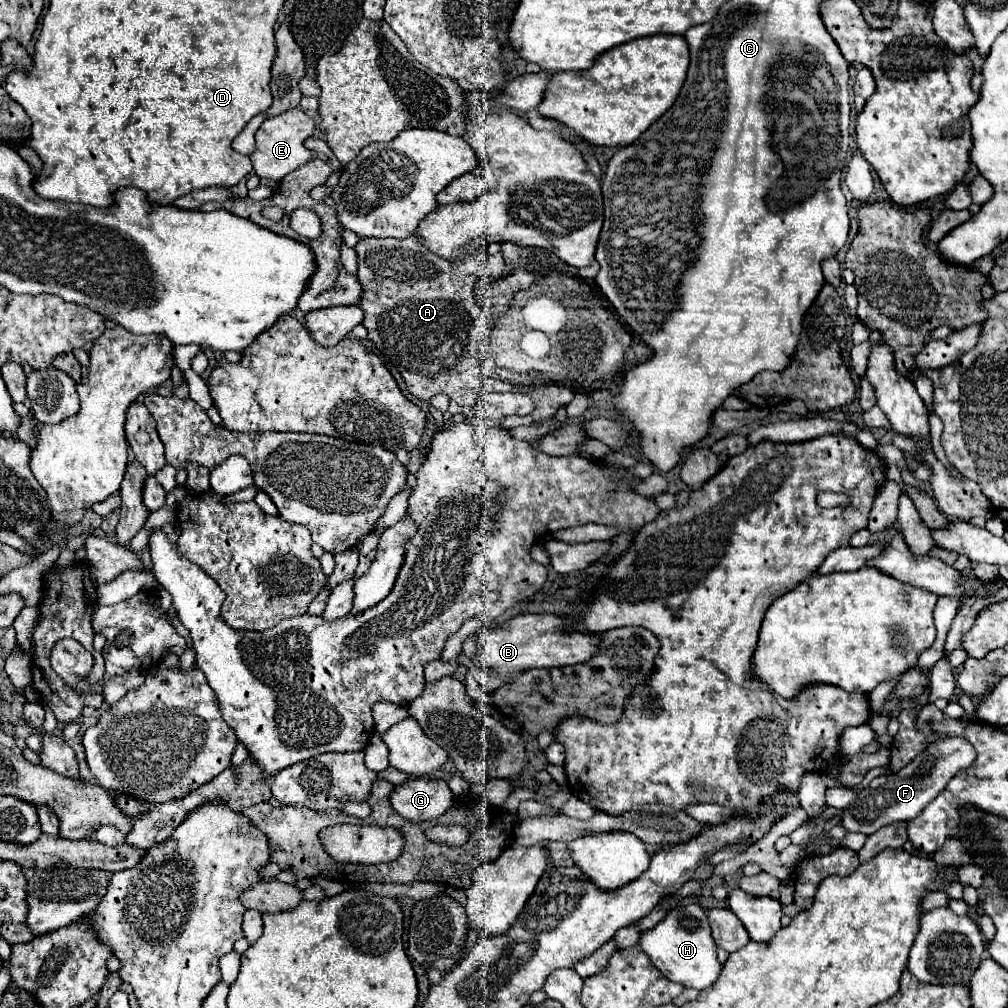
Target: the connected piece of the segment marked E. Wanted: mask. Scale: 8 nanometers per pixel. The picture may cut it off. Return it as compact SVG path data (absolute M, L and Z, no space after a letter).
M290 109L282 115L266 119L256 133L256 151L250 155L254 171L258 177L268 177L280 181L286 173L298 169L312 159L312 153L304 147L304 141L316 131L316 123L310 115L300 109Z

